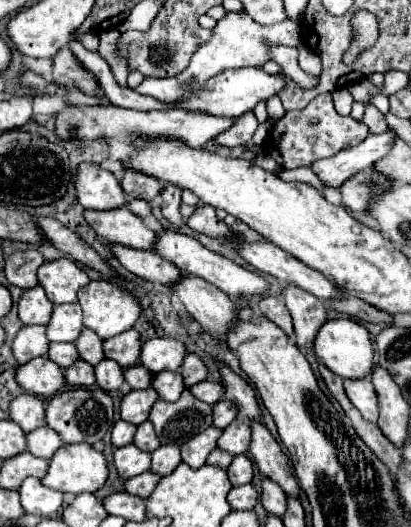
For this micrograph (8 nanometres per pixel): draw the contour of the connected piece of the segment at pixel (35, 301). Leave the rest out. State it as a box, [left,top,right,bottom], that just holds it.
[18,286,52,324]

